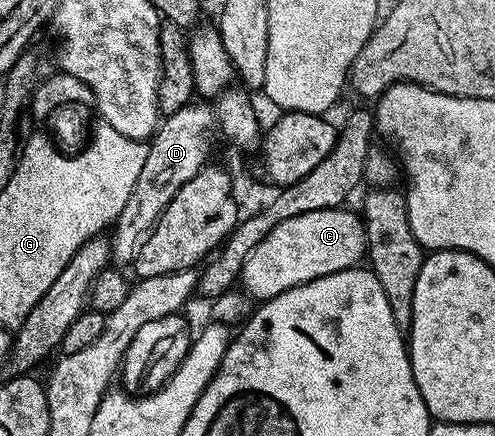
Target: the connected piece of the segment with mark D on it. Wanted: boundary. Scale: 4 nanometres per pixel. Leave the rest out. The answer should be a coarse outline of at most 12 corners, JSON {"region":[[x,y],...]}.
{"region":[[196,100],[167,115],[110,230],[135,263],[178,188],[209,165],[216,116]]}

